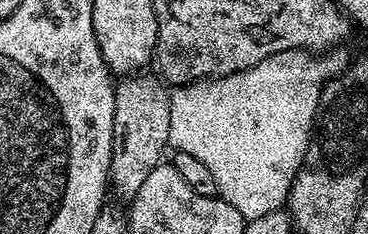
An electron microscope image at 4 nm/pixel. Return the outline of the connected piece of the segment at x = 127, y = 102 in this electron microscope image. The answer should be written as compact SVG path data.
M139 71L134 75L122 78L123 82L115 85L115 98L113 99L113 151L111 152L111 172L109 185L124 203L135 200L137 191L141 191L141 183L164 160L163 152L169 149L169 107L170 92L162 76L151 71Z

